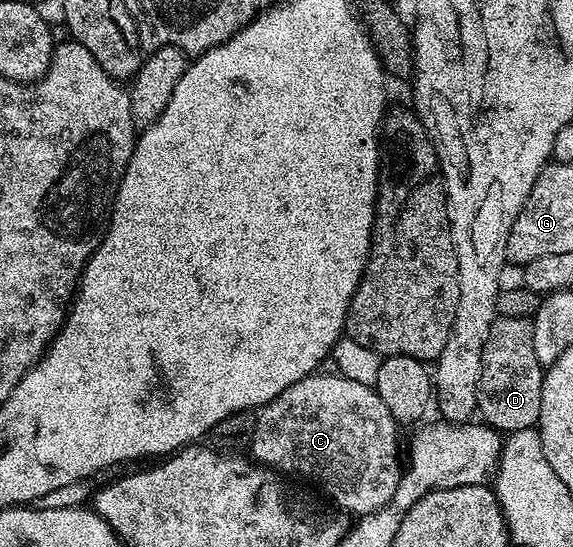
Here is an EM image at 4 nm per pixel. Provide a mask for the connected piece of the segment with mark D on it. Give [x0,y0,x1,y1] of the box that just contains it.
[476,315,545,434]

